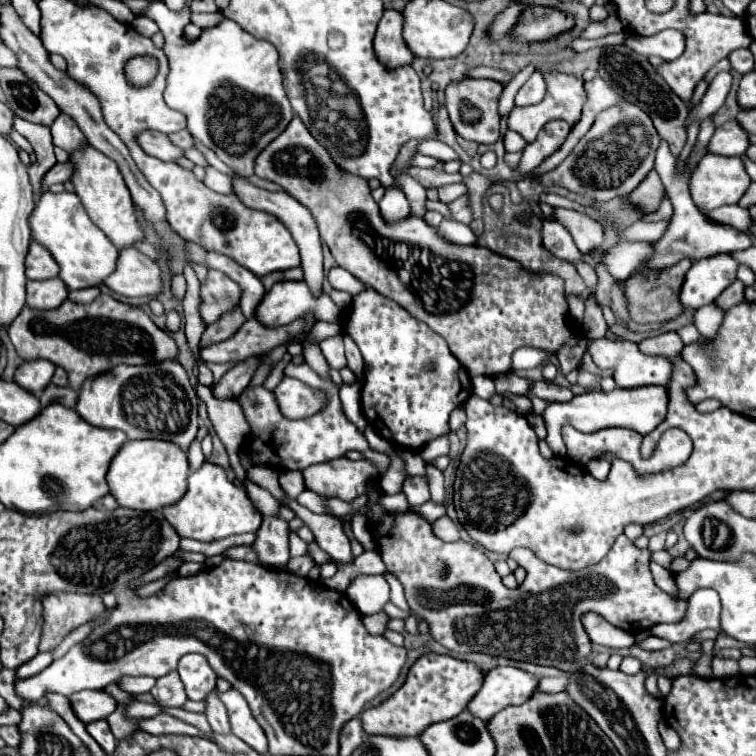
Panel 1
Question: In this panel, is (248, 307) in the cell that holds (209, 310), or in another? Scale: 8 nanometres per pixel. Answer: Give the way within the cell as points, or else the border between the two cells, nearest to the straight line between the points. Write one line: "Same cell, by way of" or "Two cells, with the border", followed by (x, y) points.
Two cells, with the border (209, 269), (221, 270), (226, 276), (229, 276), (240, 285), (242, 289), (240, 307)

